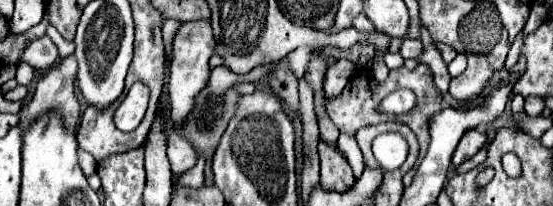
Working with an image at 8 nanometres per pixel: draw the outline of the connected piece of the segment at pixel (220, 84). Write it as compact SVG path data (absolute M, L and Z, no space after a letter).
M268 64L268 66L256 66L252 68L248 74L234 74L228 66L218 66L212 70L212 76L210 76L210 82L208 86L200 92L198 96L198 102L196 102L196 108L190 112L188 116L188 124L184 126L184 136L196 146L198 154L206 154L206 170L204 170L204 176L206 176L206 184L214 184L214 178L212 178L212 166L210 166L210 158L214 154L214 148L218 146L220 142L220 136L222 132L226 130L228 126L228 120L234 116L234 110L236 110L236 102L240 98L240 94L232 88L236 82L256 82L258 78L266 76L270 70L274 68L274 64Z

